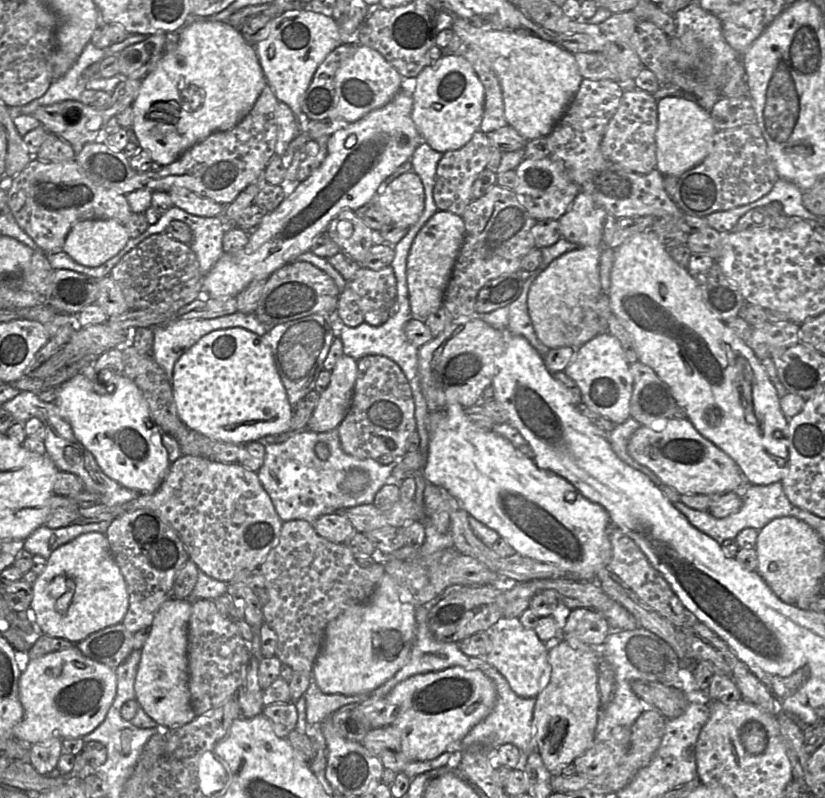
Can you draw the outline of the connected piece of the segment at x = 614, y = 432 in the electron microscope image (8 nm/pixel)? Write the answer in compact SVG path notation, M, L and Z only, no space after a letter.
M629 417L624 423L616 424L608 433L611 447L615 454L626 464L632 468L642 472L657 486L663 484L659 477L649 468L635 461L627 451L628 441L631 435L641 425L632 417Z

